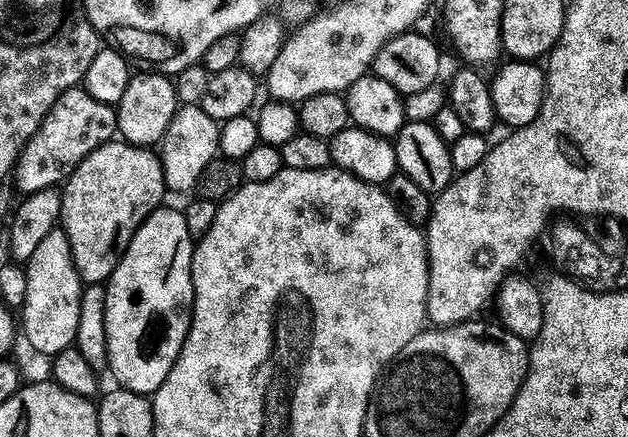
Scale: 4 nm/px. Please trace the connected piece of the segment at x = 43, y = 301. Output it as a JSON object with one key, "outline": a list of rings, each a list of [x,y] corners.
{"outline":[[[57,230],[49,234],[36,249],[24,273],[27,286],[24,289],[26,305],[20,312],[20,324],[26,327],[26,340],[42,356],[53,358],[64,350],[77,345],[80,330],[82,295],[84,281],[74,264],[70,239],[65,231]]]}

